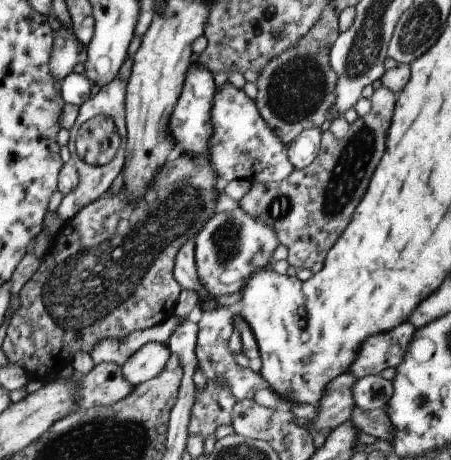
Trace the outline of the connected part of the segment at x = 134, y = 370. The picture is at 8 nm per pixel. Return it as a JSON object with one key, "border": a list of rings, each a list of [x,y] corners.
{"border":[[[148,342],[121,366],[122,374],[134,387],[158,376],[169,361],[171,350],[165,343]]]}

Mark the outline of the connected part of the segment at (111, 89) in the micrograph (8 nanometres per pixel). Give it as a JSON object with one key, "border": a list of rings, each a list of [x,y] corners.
{"border":[[[116,75],[110,84],[100,88],[95,96],[79,106],[79,114],[70,130],[71,137],[67,145],[71,154],[69,162],[78,171],[79,180],[78,186],[70,194],[63,196],[57,208],[58,218],[62,223],[72,220],[84,206],[98,200],[122,171],[127,148],[126,86],[126,80]]]}

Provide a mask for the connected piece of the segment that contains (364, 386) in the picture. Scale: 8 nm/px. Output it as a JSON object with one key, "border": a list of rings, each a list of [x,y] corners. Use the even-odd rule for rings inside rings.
{"border":[[[381,375],[364,376],[352,386],[352,398],[362,410],[383,409],[393,395],[392,381]]]}

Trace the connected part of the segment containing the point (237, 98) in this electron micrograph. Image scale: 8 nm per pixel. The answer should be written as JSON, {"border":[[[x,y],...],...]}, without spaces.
{"border":[[[230,82],[216,86],[212,102],[212,126],[214,134],[210,138],[207,154],[215,172],[225,184],[232,180],[249,180],[251,183],[262,184],[282,182],[294,172],[295,168],[288,158],[289,146],[263,121],[255,100]]]}

